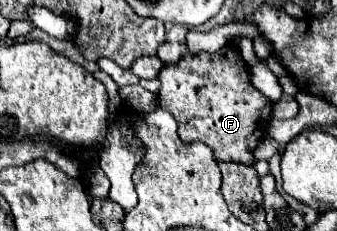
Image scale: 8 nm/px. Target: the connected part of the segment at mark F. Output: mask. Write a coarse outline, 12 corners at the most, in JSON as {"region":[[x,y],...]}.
{"region":[[240,50],[159,57],[184,144],[254,164],[272,102]]}

